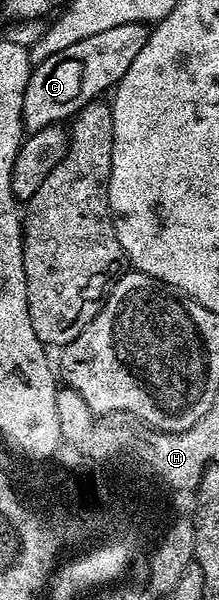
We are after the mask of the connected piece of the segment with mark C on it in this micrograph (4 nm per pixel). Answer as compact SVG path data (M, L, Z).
M141 22L120 24L99 35L79 40L35 65L24 92L23 127L33 132L54 123L65 123L90 102L101 99L105 95L102 93L117 86L124 72L132 68L132 60L136 60L149 35L150 30Z

